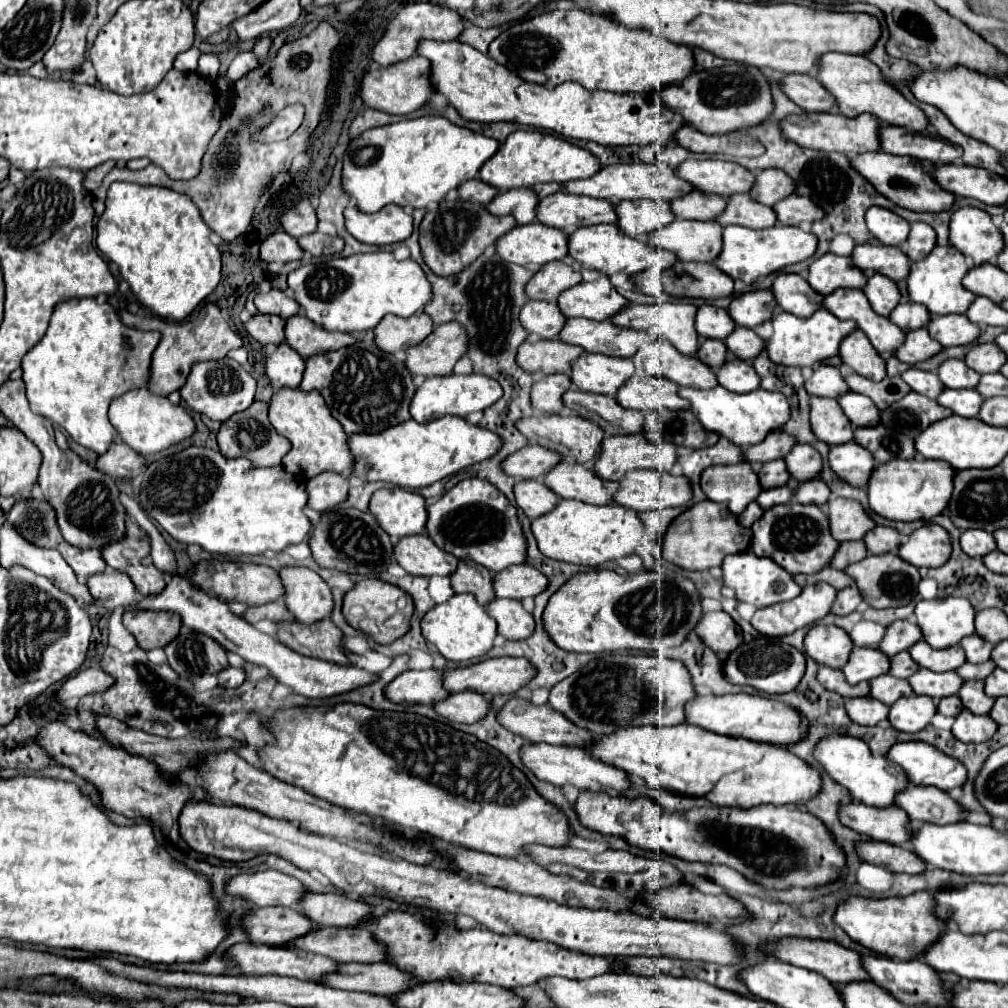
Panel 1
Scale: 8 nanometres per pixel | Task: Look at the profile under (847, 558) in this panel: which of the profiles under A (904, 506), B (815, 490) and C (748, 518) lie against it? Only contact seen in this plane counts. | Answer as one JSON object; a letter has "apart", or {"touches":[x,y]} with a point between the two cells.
{"A":"apart","B":"apart","C":"apart"}

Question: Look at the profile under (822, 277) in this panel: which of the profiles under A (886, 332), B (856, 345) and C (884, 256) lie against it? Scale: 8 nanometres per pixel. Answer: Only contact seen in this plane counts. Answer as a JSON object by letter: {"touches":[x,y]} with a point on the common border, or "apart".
{"A":{"touches":[843,287]},"B":"apart","C":{"touches":[857,267]}}

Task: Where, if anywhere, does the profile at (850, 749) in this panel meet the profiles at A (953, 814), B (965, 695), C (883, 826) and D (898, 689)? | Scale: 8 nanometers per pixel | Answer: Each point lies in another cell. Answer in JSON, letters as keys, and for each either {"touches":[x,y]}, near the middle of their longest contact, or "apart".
{"A":{"touches":[899,791]},"B":"apart","C":{"touches":[872,805]},"D":"apart"}

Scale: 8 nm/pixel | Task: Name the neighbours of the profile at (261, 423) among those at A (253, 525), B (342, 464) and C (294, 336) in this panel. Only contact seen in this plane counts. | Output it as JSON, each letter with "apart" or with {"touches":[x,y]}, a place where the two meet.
{"A":{"touches":[248,460]},"B":{"touches":[278,433]},"C":"apart"}

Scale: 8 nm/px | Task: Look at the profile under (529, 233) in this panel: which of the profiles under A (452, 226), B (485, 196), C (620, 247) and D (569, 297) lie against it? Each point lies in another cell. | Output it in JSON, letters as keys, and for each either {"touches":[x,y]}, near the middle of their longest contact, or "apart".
{"A":{"touches":[503,234]},"B":"apart","C":{"touches":[566,245]},"D":"apart"}

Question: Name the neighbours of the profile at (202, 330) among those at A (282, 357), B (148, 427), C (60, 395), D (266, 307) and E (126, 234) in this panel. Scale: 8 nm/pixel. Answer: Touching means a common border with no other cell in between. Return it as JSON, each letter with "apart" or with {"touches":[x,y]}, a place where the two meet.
{"A":"apart","B":{"touches":[155,393]},"C":{"touches":[142,330]},"D":"apart","E":{"touches":[172,320]}}

